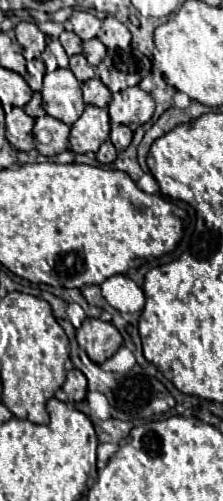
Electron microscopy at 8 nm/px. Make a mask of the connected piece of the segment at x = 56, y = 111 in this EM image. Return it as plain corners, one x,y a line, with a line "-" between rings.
56,69
44,75
44,87
40,91
44,109
48,115
72,125
84,111
80,81
70,69

